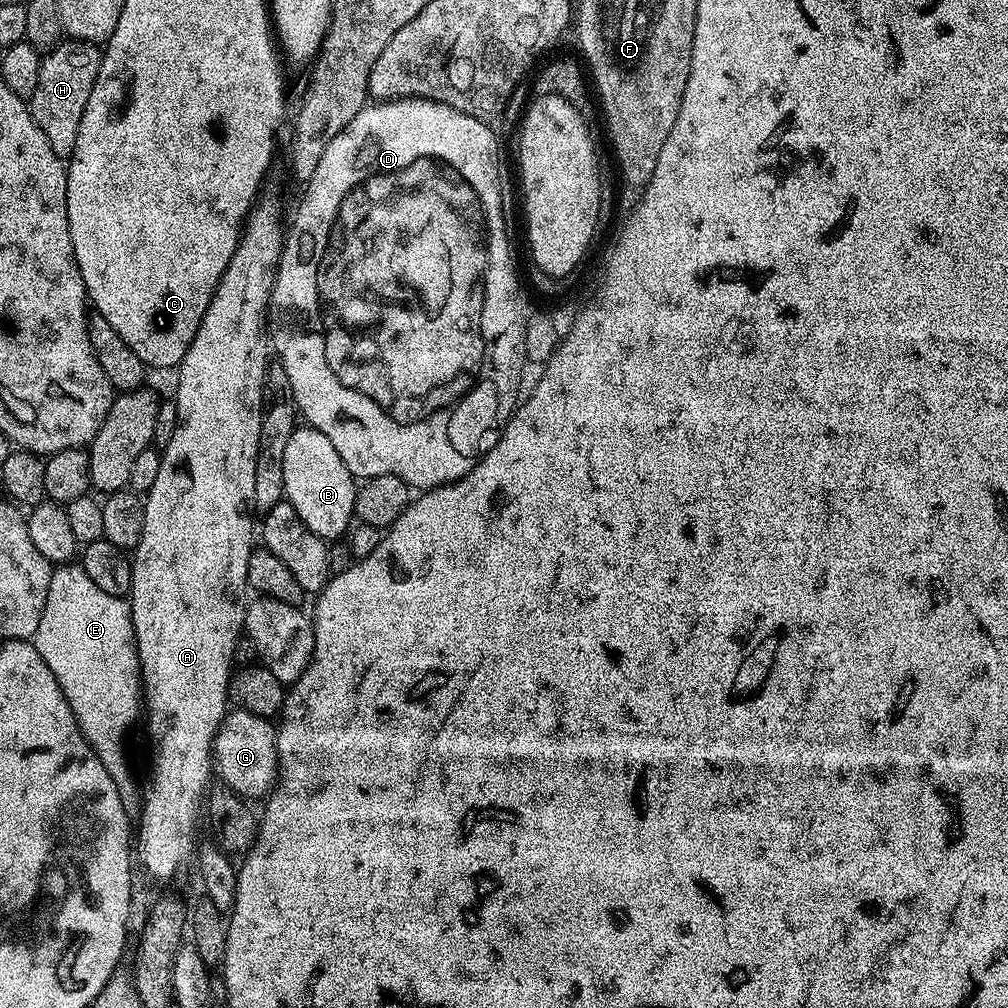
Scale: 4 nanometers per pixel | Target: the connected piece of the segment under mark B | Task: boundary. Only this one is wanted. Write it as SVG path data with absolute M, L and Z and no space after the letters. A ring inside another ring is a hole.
M298 426L286 442L286 455L282 458L284 500L298 510L298 518L325 542L333 542L351 529L356 514L357 477L342 462L330 438L311 426Z

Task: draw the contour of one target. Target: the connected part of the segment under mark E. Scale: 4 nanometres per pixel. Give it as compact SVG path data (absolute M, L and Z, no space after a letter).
M69 562L53 571L50 590L46 590L42 622L38 622L38 630L33 634L31 643L36 645L38 654L42 654L42 662L50 666L54 678L58 678L58 686L62 686L62 694L66 694L70 710L82 734L102 758L110 778L114 778L118 786L120 797L126 802L132 802L135 796L137 799L138 784L136 788L135 782L132 781L132 772L128 769L128 756L124 753L124 735L135 720L137 723L142 712L140 663L136 653L131 603L125 597L106 594L106 590L98 590L98 586L90 582L90 578L79 563Z

